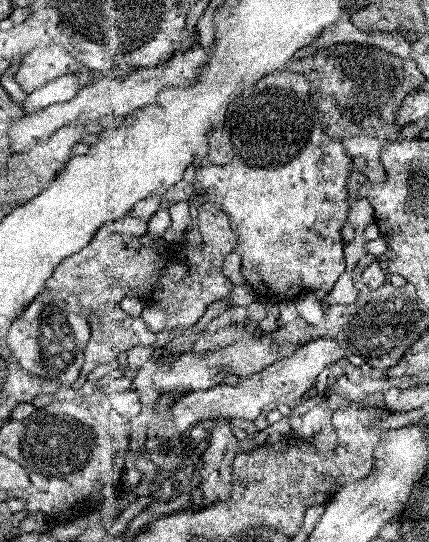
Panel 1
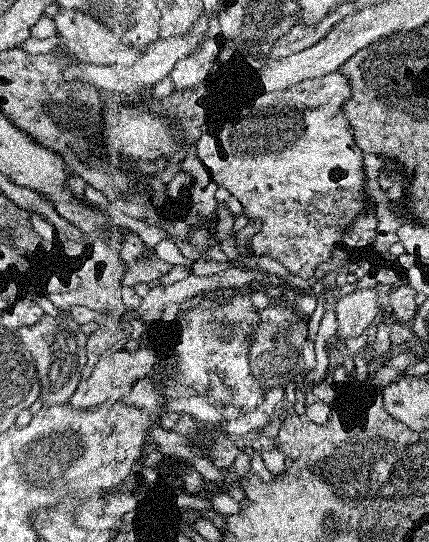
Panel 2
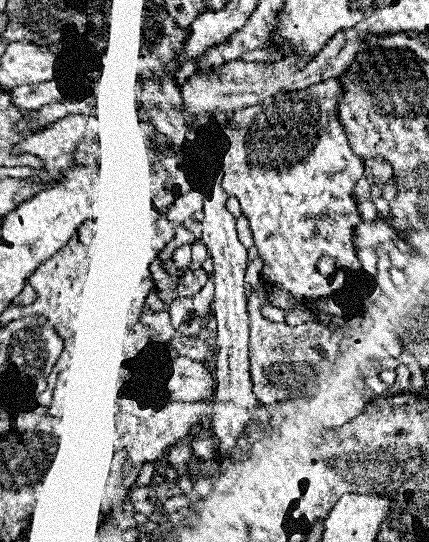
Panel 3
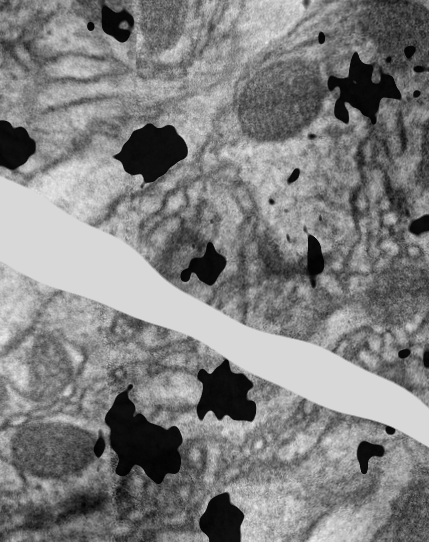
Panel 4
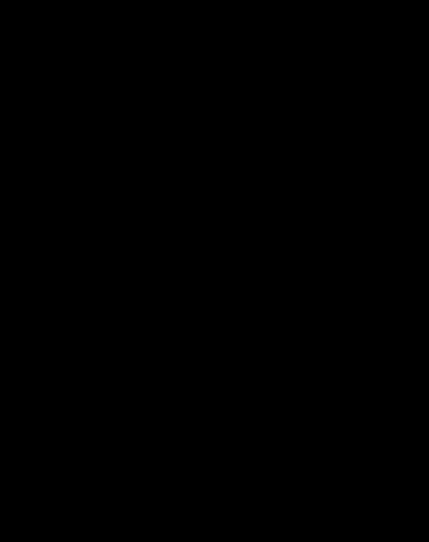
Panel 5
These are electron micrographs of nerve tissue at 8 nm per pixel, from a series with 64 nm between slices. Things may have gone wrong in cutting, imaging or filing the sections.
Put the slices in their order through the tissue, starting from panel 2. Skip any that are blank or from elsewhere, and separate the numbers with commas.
2, 3, 4, 1

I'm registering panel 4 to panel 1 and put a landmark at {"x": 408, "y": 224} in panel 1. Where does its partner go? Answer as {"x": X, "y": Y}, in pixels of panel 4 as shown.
{"x": 421, "y": 195}

